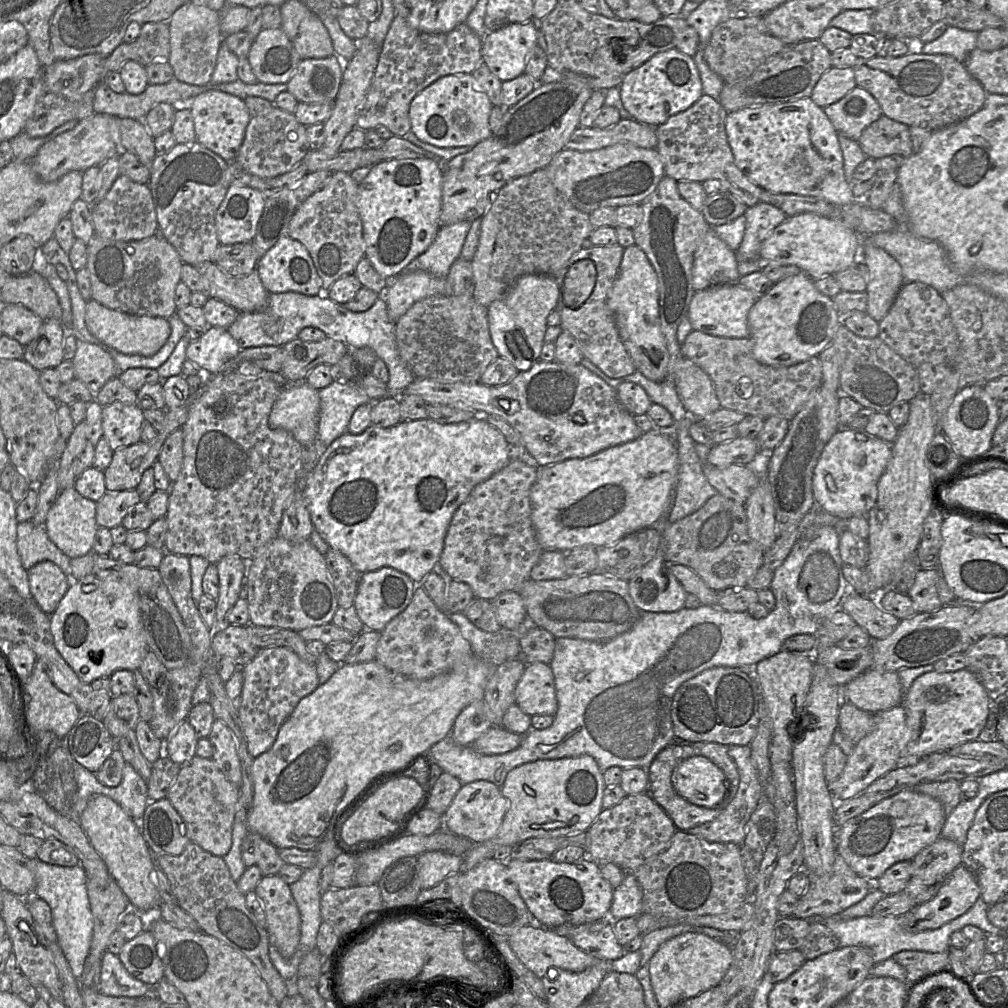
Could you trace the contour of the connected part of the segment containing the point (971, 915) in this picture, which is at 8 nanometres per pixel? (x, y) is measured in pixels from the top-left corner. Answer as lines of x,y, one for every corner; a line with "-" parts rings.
979,897
974,905
961,916
953,919
938,929
926,930
918,933
912,933
905,930
900,925
898,916
876,917
867,915
850,920
842,920
839,918
839,914
837,914
823,921
839,939
840,947
867,947
872,951
874,964
878,964
892,958
896,953
904,950
932,953
948,951
951,934
955,931
961,931
961,929
967,925
973,925
980,928
986,935
1005,935
1005,930
994,926
988,920
987,912
989,907
990,906
986,904
981,897

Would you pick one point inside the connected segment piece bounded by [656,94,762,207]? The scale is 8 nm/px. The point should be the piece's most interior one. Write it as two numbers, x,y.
693,145

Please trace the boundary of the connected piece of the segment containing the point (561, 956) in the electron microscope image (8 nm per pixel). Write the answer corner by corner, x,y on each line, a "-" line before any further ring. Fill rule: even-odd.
536,922
519,928
509,936
509,944
519,960
540,979
547,976
551,967
571,972
582,972
585,969
598,966
610,970
610,962
598,959
576,947
564,934
558,934
554,929
545,928

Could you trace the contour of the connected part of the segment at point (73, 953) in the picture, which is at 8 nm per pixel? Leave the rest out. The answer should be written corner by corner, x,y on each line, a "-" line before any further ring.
35,859
34,876
36,886
33,892
48,903
52,912
52,925
57,933
57,943
60,945
65,955
73,975
79,979
84,971
86,958
90,951
93,937
93,916
90,909
90,902
87,893
87,875
83,867
79,864
74,867
64,867
52,865

